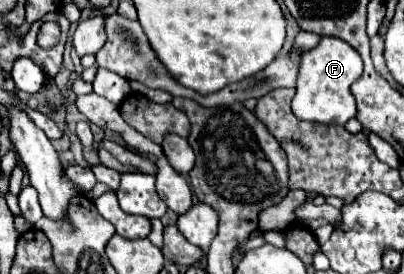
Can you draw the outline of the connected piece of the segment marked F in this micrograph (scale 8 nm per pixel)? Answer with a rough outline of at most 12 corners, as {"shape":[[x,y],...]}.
{"shape":[[322,36],[302,52],[292,112],[346,124],[360,54]]}

